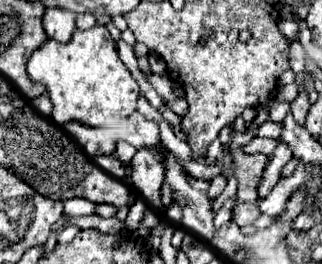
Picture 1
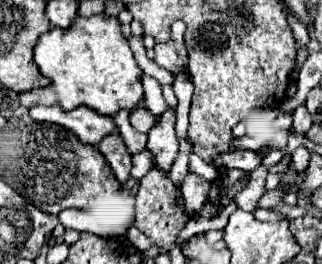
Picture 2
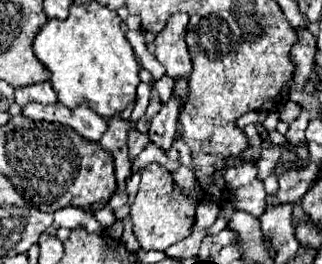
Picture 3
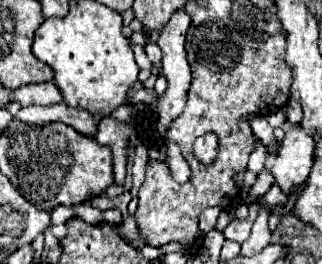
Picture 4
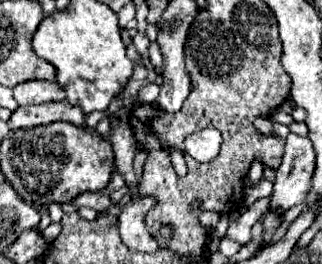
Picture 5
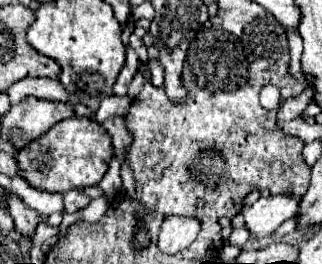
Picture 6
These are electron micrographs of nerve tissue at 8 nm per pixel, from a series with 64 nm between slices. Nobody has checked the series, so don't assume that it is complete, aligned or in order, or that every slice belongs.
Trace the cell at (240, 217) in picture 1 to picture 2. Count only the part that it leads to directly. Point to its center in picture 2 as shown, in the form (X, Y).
(269, 200)

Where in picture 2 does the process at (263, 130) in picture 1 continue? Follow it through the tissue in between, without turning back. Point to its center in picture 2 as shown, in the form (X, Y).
(285, 122)

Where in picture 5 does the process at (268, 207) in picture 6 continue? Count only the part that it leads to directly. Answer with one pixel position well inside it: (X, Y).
(295, 175)

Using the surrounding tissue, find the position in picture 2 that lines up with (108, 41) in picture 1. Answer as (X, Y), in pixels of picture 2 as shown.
(115, 33)

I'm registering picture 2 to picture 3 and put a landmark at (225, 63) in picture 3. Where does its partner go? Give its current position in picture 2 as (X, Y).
(224, 67)

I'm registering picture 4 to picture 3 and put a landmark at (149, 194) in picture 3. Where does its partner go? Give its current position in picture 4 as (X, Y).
(150, 194)

